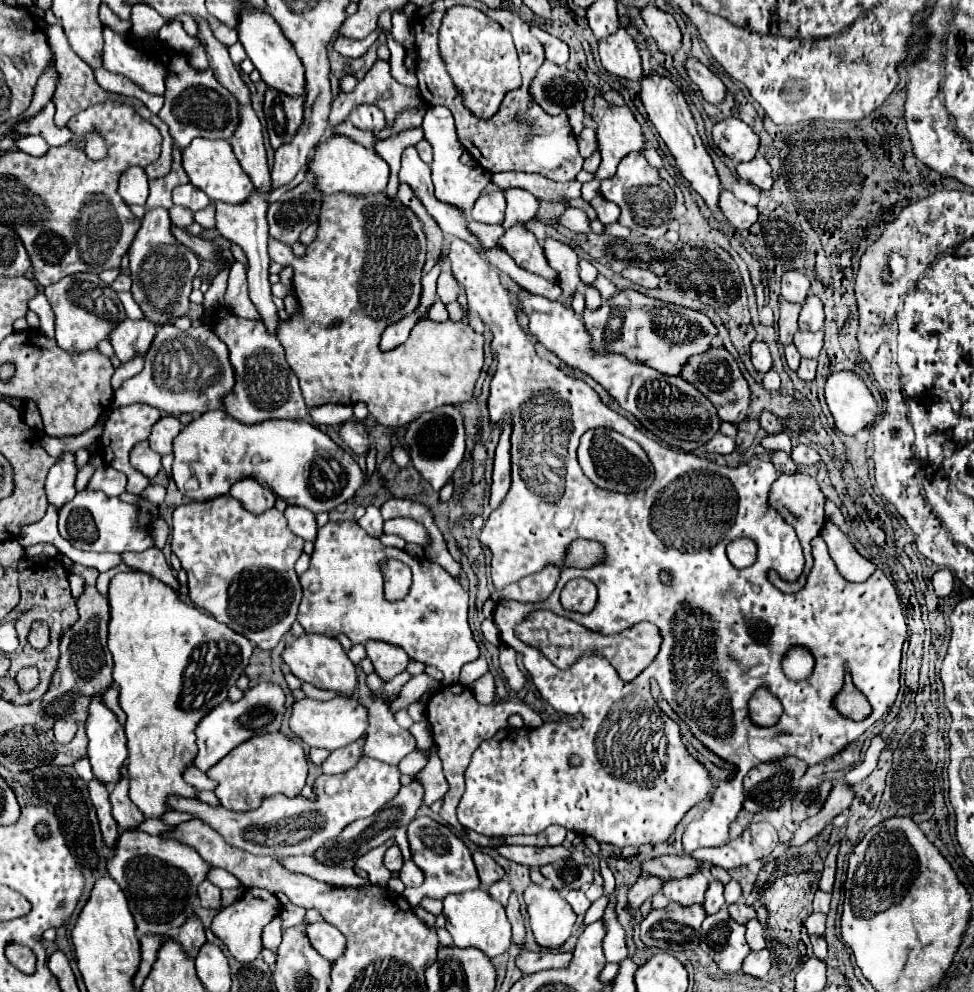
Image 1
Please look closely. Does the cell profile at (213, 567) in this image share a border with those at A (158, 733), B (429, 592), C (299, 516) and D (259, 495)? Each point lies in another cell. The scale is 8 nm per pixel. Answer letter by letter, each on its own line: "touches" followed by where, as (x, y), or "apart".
A: touches (225, 624)
B: touches (301, 597)
C: touches (290, 528)
D: touches (245, 507)

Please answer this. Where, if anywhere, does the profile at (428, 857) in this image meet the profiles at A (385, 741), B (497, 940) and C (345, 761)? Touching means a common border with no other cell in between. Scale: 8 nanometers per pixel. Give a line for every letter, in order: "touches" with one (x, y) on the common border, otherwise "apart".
A: apart
B: touches (460, 892)
C: apart

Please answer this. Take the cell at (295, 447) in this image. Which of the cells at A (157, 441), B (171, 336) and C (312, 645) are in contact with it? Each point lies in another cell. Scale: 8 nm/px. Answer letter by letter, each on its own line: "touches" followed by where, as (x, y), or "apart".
A: touches (174, 438)
B: touches (208, 411)
C: apart

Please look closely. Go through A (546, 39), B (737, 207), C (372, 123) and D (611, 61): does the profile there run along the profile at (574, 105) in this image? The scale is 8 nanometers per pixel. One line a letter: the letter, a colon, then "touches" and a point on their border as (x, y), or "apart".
A: touches (555, 63)
B: apart
C: apart
D: apart

